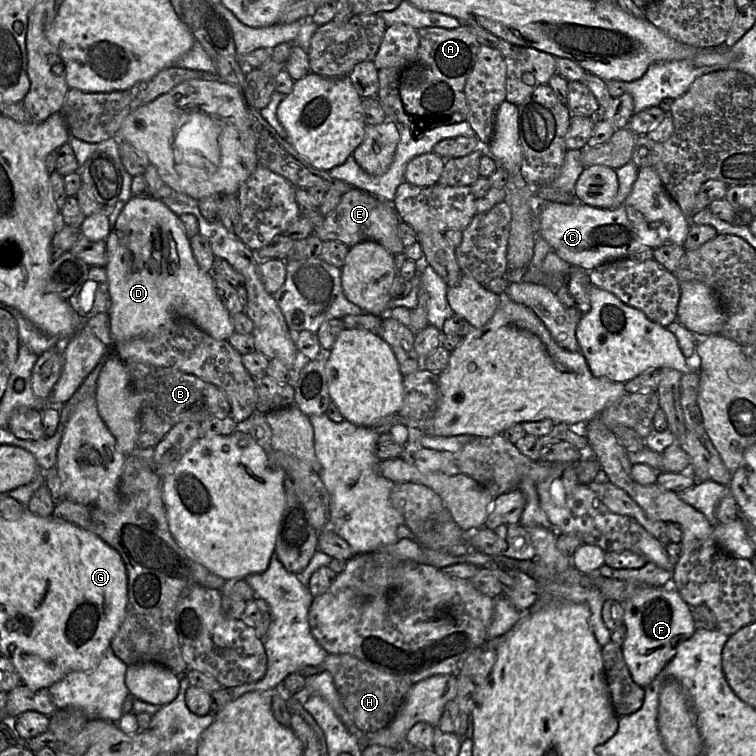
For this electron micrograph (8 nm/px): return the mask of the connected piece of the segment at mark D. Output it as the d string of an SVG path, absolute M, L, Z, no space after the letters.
M148 195L133 196L124 206L119 217L117 218L114 227L111 229L105 241L107 246L108 261L104 268L107 273L109 295L111 299L111 306L107 314L110 319L110 333L113 341L111 347L112 354L114 353L114 344L118 342L124 342L136 337L154 335L175 318L183 318L193 322L201 330L217 340L228 340L229 337L235 332L235 328L231 319L232 315L229 313L216 292L212 274L204 272L200 269L192 252L190 240L185 233L179 216L171 211L164 203Z

